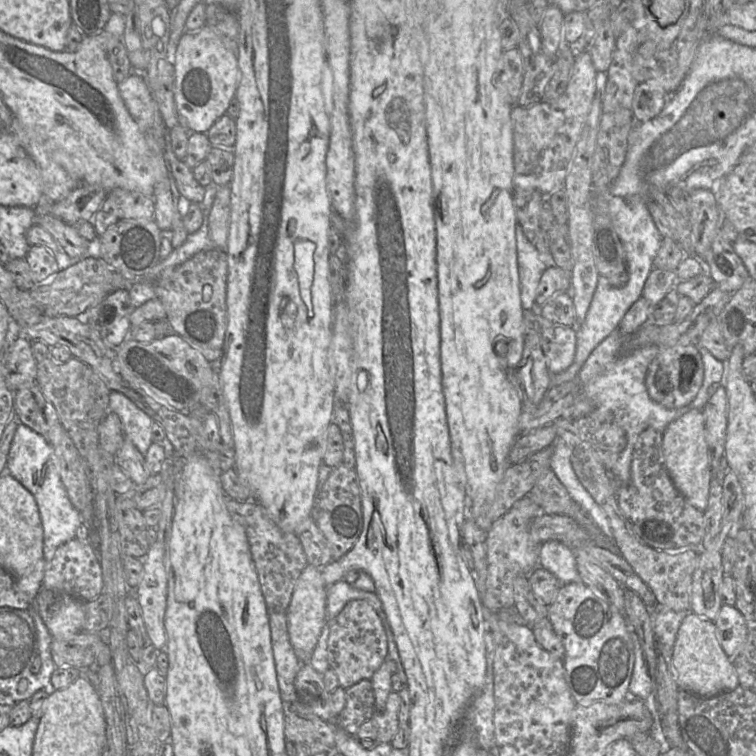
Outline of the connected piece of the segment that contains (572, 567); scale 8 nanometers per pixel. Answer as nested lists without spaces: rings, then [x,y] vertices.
[[[549,540],[540,545],[539,566],[552,573],[561,584],[580,582],[572,547]]]

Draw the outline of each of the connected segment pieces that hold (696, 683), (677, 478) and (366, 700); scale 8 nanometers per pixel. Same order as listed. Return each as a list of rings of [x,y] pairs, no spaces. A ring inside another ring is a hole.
[[[689,612],[682,621],[672,654],[675,680],[679,689],[702,698],[711,698],[739,686],[739,680],[729,658],[723,651],[713,621]]]
[[[691,409],[666,427],[663,432],[663,452],[666,468],[675,488],[690,505],[705,511],[709,497],[711,466],[702,409]]]
[[[361,680],[346,689],[346,705],[336,719],[336,725],[349,735],[356,735],[360,726],[373,718],[375,696],[370,680]]]

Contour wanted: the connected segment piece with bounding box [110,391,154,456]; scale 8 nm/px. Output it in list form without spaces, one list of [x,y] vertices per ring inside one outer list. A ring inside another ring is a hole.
[[[111,391],[110,410],[116,413],[128,438],[142,455],[146,455],[153,443],[153,420],[123,393]]]

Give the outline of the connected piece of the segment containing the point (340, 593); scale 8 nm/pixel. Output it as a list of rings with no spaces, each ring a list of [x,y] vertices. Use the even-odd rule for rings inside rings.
[[[344,579],[327,587],[326,624],[331,625],[344,606],[351,600],[364,600],[368,602],[379,615],[385,629],[388,643],[388,658],[397,665],[397,674],[402,683],[402,689],[407,686],[407,676],[402,665],[394,637],[389,626],[382,603],[375,592],[359,590],[348,584]]]

